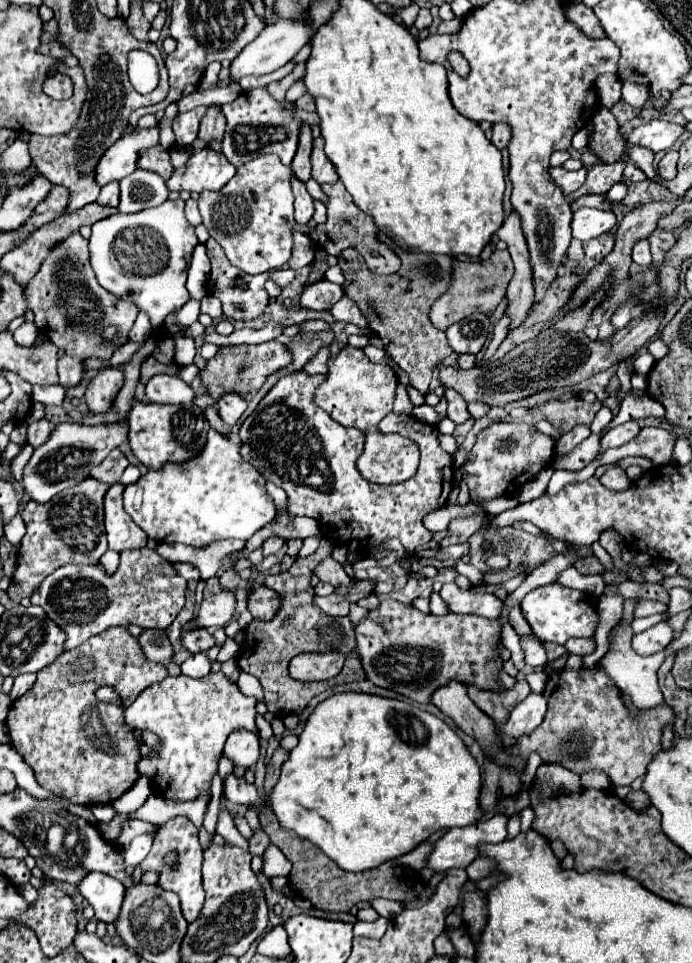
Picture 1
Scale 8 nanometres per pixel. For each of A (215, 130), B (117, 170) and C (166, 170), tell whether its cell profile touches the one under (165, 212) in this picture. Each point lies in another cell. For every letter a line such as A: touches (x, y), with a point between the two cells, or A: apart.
A: apart
B: apart
C: apart

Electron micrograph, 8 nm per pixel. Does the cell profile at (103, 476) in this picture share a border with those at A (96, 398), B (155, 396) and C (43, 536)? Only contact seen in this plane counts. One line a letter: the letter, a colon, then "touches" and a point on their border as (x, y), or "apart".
A: apart
B: apart
C: touches (99, 481)

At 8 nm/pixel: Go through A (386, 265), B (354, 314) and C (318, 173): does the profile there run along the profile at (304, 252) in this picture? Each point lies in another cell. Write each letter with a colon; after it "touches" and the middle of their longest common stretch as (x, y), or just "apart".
A: touches (306, 236)
B: apart
C: apart

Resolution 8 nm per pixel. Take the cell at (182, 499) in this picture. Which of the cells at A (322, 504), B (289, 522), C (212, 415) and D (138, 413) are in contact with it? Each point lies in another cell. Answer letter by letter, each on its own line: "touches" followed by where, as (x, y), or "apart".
A: touches (251, 464)
B: touches (274, 509)
C: touches (219, 431)
D: touches (187, 459)

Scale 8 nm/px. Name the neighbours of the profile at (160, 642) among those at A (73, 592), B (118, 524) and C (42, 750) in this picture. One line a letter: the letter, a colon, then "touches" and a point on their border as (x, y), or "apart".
A: touches (155, 627)
B: apart
C: touches (148, 660)

